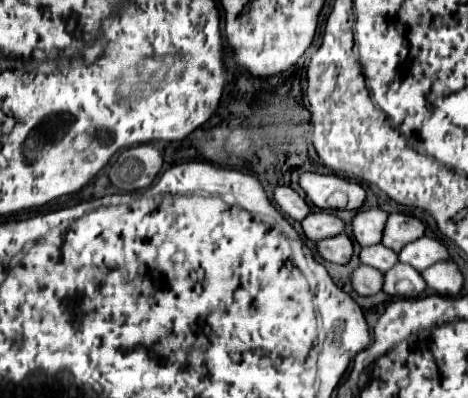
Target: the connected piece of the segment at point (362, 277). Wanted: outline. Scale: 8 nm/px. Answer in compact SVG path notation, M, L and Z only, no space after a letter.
M360 265L352 273L352 287L360 295L376 295L382 291L382 271L372 269L368 265Z

